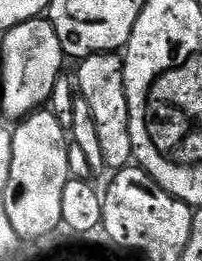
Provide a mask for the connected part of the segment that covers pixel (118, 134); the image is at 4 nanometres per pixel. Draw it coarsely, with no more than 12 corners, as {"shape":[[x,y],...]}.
{"shape":[[118,52],[77,63],[77,93],[88,100],[104,164],[134,158]]}

